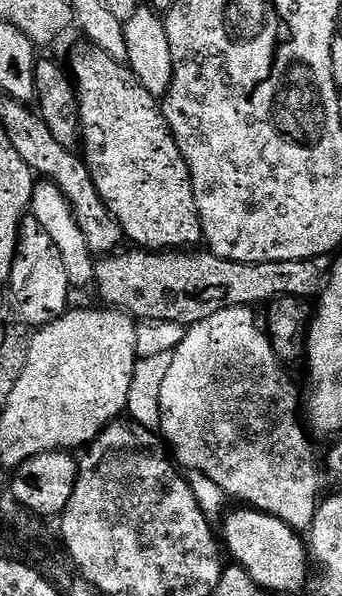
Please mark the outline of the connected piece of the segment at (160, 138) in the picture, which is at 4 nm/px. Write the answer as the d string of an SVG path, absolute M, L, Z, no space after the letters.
M93 45L87 46L87 48L87 51L80 51L75 55L74 67L72 66L72 78L78 94L78 112L80 113L80 125L82 126L80 151L85 158L86 164L90 167L90 172L100 197L108 205L112 217L116 217L116 221L121 225L123 236L129 242L130 239L134 242L131 244L147 251L173 251L175 249L197 248L203 242L203 237L200 217L196 209L196 197L194 196L192 181L190 180L190 170L186 164L186 159L176 145L174 135L170 132L170 126L166 124L166 116L162 114L159 100L152 93L148 93L148 89L144 89L144 85L140 85L138 78L134 76L133 71L130 70L123 60L108 57L108 53L98 50Z

